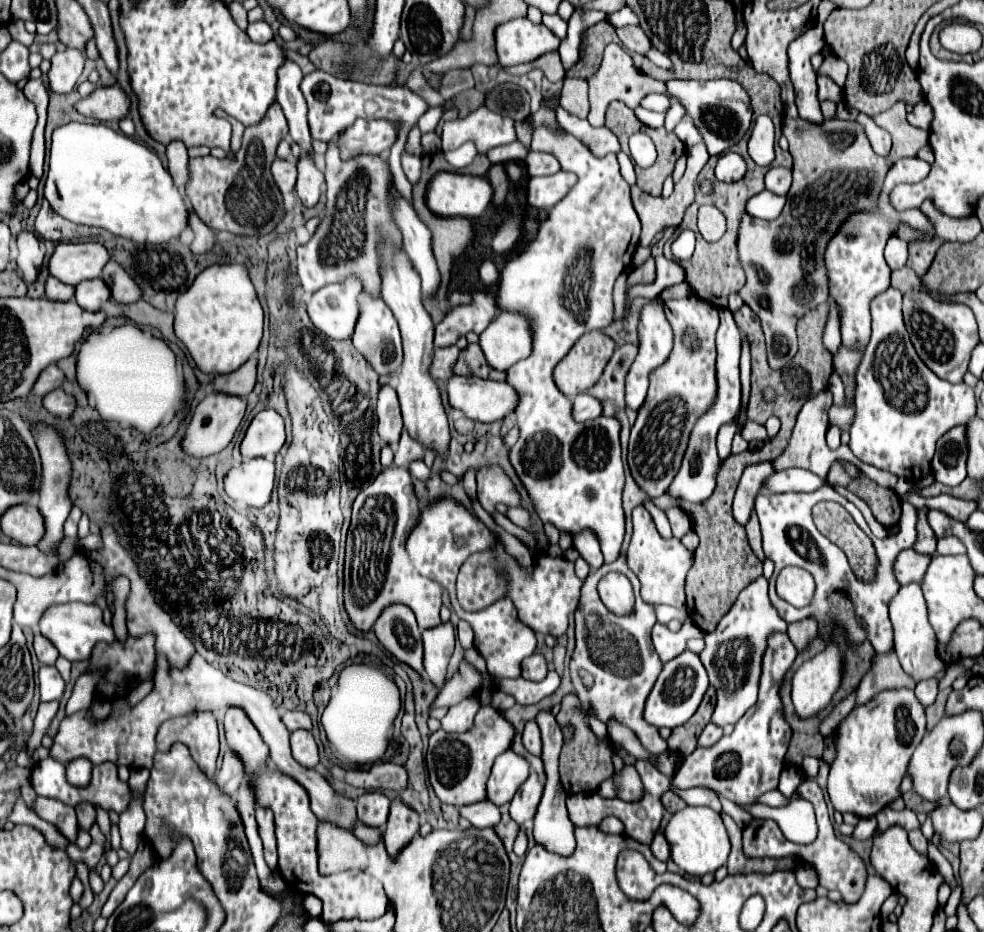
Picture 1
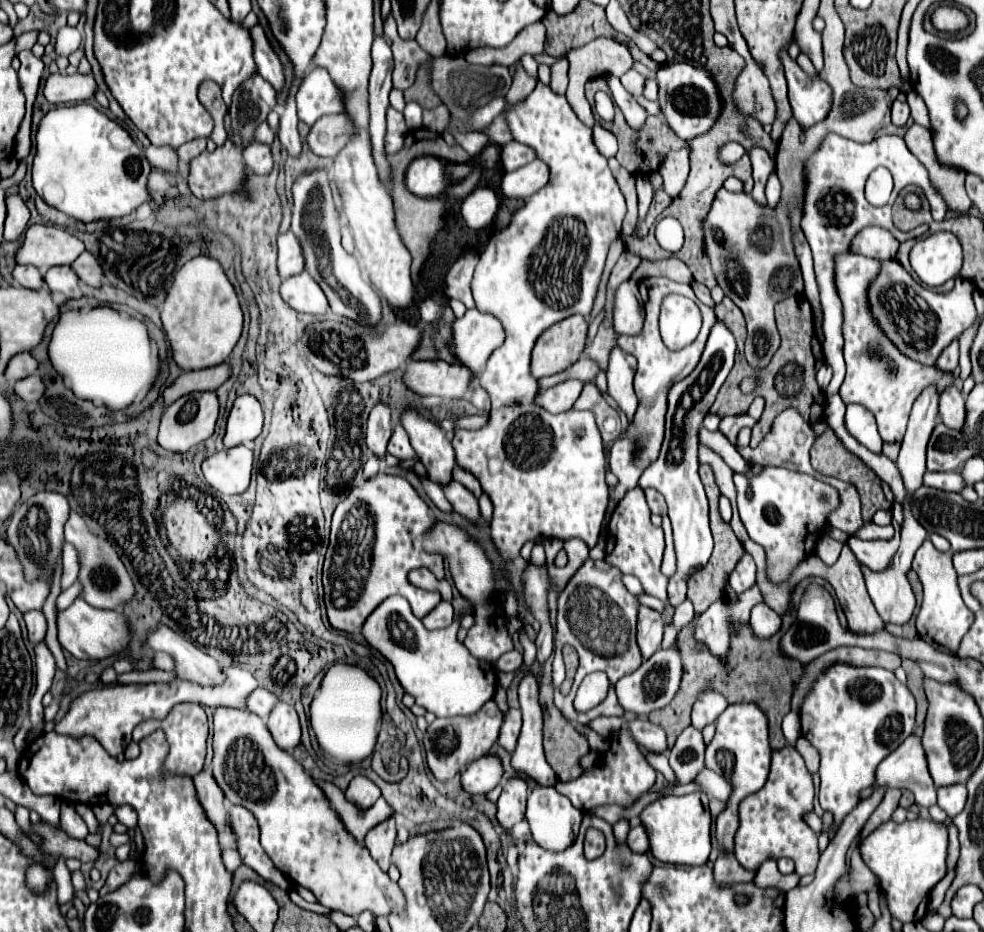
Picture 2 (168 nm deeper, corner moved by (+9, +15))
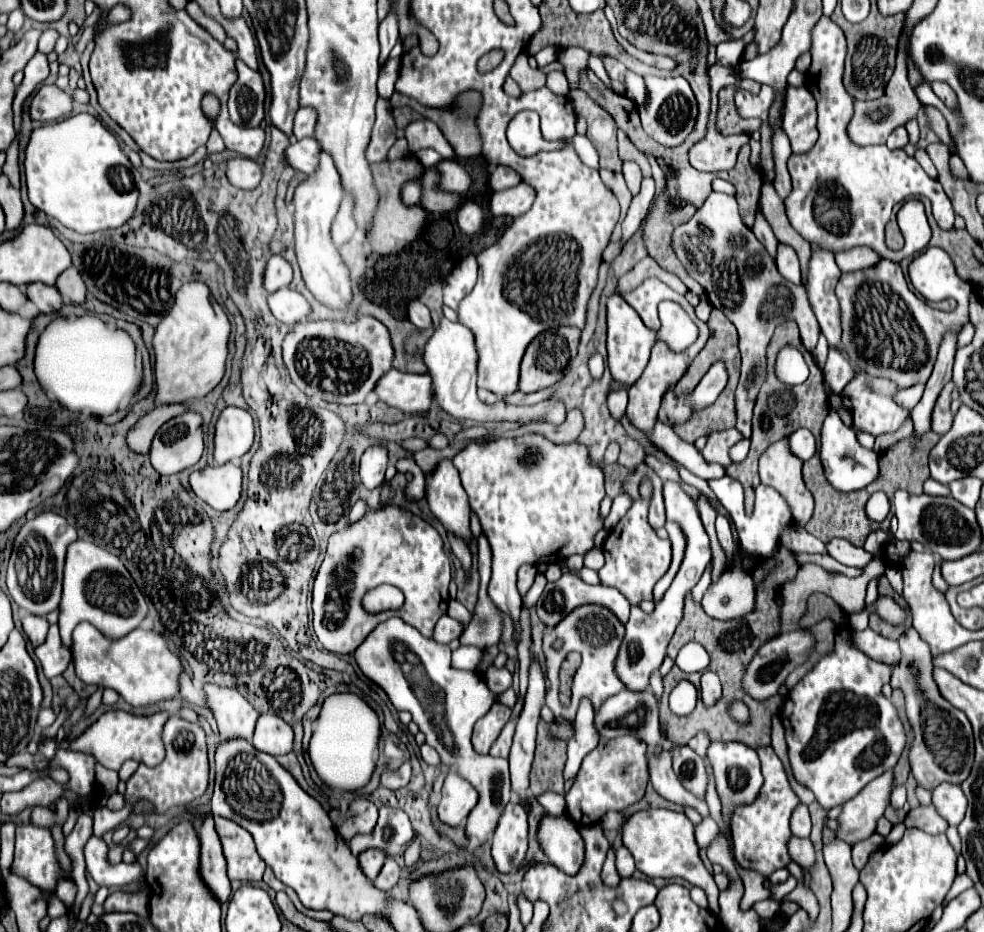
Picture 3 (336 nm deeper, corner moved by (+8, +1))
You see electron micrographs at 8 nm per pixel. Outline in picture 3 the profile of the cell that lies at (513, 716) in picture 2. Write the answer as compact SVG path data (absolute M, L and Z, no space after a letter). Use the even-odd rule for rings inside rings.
M511 719L511 721L503 727L501 735L497 737L497 741L493 743L493 747L491 747L491 753L489 753L489 755L507 759L507 757L509 757L509 749L511 749L511 741L513 741L513 733L515 733L515 721Z

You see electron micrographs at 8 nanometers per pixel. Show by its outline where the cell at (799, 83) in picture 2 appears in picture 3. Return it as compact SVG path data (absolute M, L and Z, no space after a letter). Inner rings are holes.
M805 85L787 87L783 131L791 141L793 153L805 153L817 141L817 103Z

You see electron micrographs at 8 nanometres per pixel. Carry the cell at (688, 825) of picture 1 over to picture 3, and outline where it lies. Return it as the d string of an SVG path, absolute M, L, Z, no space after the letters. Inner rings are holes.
M647 809L633 813L623 827L623 843L633 853L637 869L647 877L681 877L691 885L701 887L709 901L709 909L716 916L719 914L719 889L713 881L713 875L705 869L699 857L699 845L695 841L695 823L685 817L685 813L671 809Z

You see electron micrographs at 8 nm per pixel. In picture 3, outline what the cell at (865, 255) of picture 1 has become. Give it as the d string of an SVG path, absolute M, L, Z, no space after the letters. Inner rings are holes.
M821 17L813 31L813 63L807 71L807 89L817 101L819 139L803 155L789 157L793 191L785 201L793 229L815 249L839 253L855 245L869 245L877 253L885 245L885 225L897 203L909 197L927 197L933 205L935 221L941 229L953 229L955 211L939 181L931 179L921 165L903 149L891 151L887 145L855 147L847 139L847 123L853 115L853 97L843 87L845 35L829 17Z

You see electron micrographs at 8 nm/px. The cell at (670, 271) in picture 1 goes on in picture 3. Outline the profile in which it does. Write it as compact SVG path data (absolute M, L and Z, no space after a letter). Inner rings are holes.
M625 161L625 163L623 163L623 177L625 177L625 181L627 181L629 191L631 191L633 195L637 195L639 189L641 189L643 173L641 173L641 169L639 169L639 165L637 165L635 161Z

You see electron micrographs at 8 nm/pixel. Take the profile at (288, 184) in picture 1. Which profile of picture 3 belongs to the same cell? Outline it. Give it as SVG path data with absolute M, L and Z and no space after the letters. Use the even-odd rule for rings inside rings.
M235 157L227 161L227 179L239 189L255 189L261 183L263 169L253 159Z

